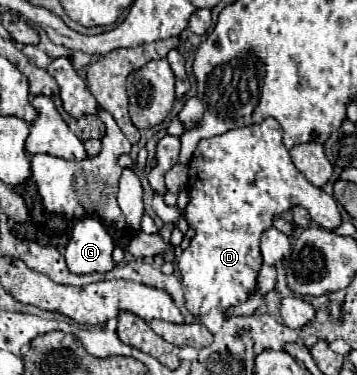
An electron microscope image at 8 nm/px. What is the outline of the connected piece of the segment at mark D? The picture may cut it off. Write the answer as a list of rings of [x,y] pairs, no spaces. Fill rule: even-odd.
[[[265,119],[263,123],[257,123],[257,125],[233,129],[233,131],[227,131],[227,133],[217,135],[217,137],[211,137],[211,139],[201,139],[199,145],[197,145],[197,149],[195,149],[195,153],[193,153],[193,157],[191,157],[191,161],[189,161],[189,183],[187,183],[187,185],[189,185],[191,189],[187,189],[187,193],[189,193],[189,203],[187,203],[185,211],[183,211],[183,215],[185,215],[185,221],[189,223],[189,227],[195,229],[195,237],[191,239],[189,247],[179,255],[179,263],[177,263],[177,265],[179,265],[179,271],[181,271],[181,283],[183,283],[183,291],[185,291],[185,307],[187,307],[189,313],[195,315],[195,317],[205,317],[211,309],[227,311],[229,307],[247,301],[247,297],[249,297],[251,293],[255,293],[257,273],[259,273],[259,269],[261,269],[261,265],[263,265],[263,261],[261,261],[261,249],[259,249],[259,237],[261,237],[261,233],[263,233],[265,229],[269,229],[269,227],[273,225],[273,219],[279,217],[281,213],[289,211],[289,209],[295,207],[295,205],[303,205],[303,207],[311,213],[311,219],[313,219],[317,225],[321,225],[321,227],[325,227],[325,229],[331,229],[331,231],[341,225],[341,213],[339,213],[339,207],[337,207],[335,199],[333,199],[331,195],[327,195],[323,189],[311,185],[311,183],[295,169],[295,165],[293,165],[293,161],[291,161],[291,157],[289,157],[289,151],[287,151],[285,145],[283,145],[281,125],[279,125],[275,119]]]

